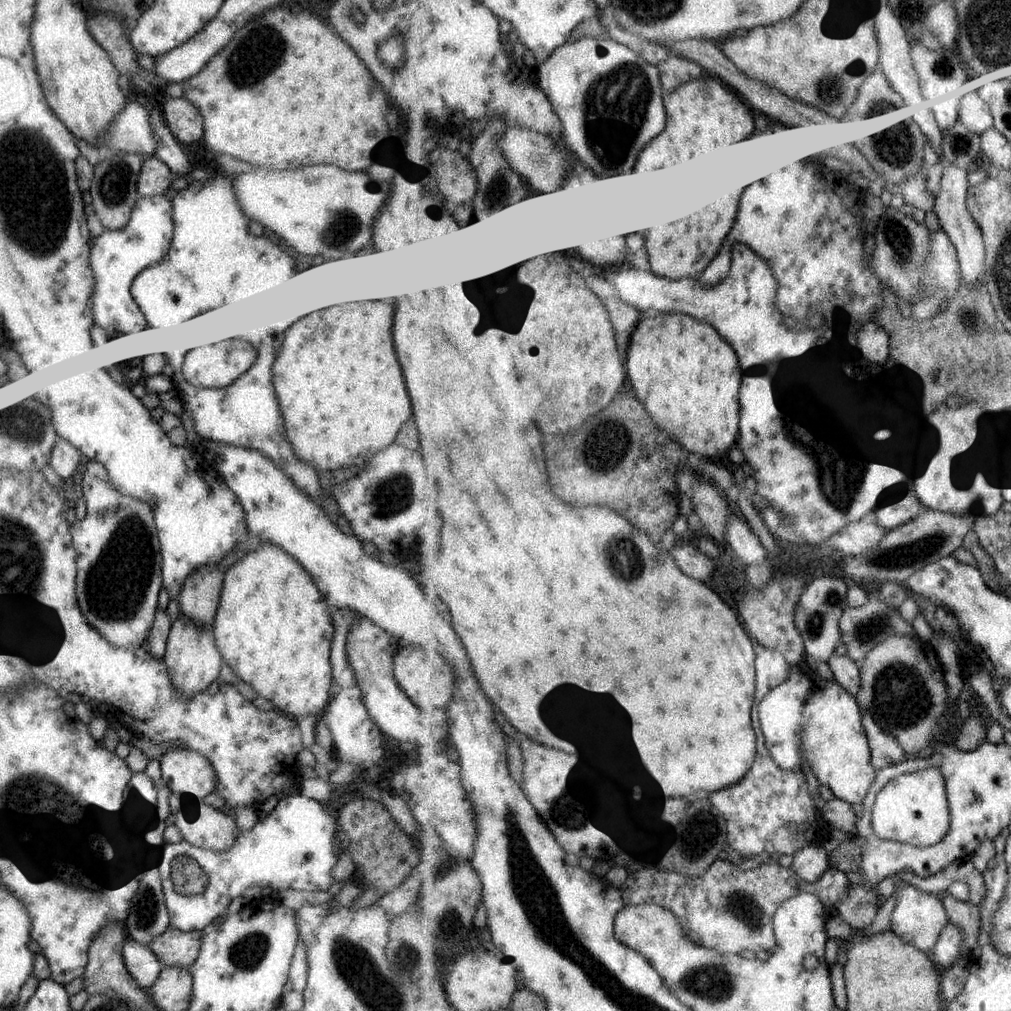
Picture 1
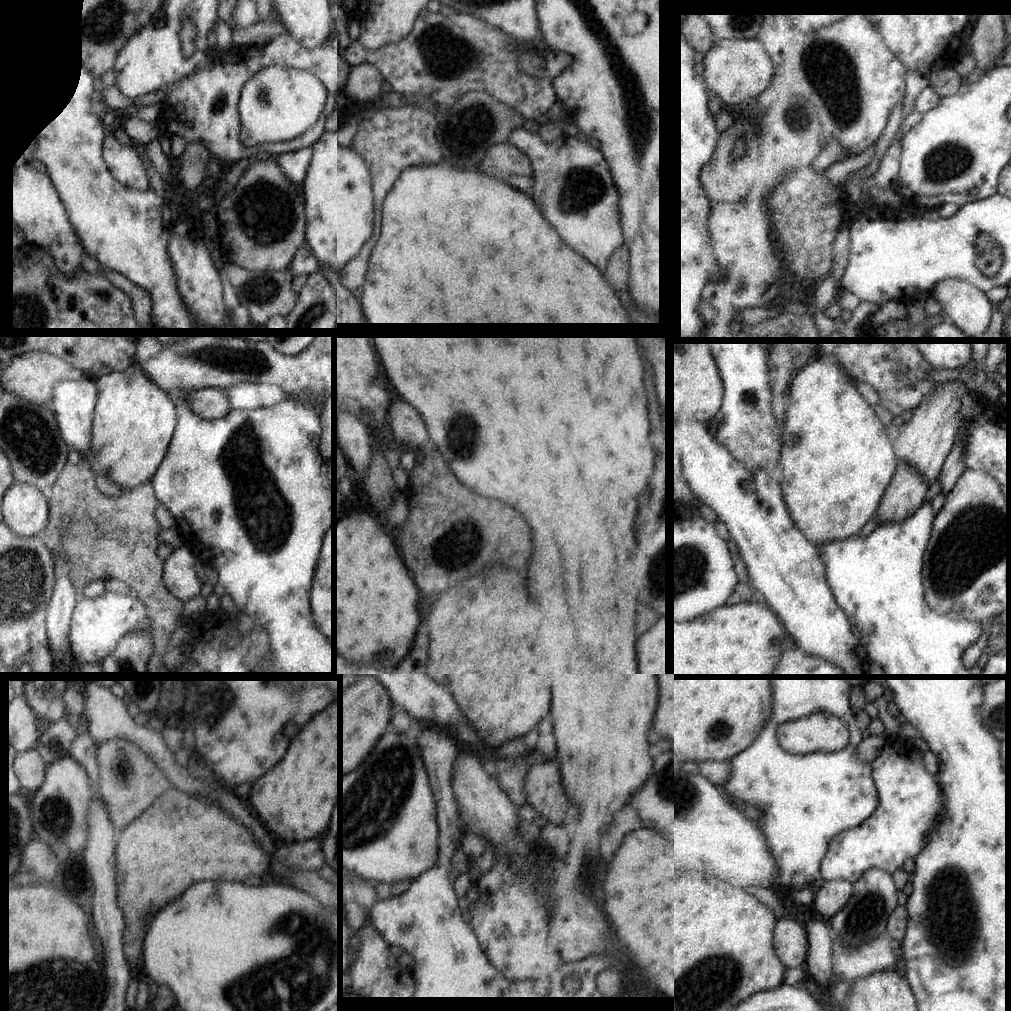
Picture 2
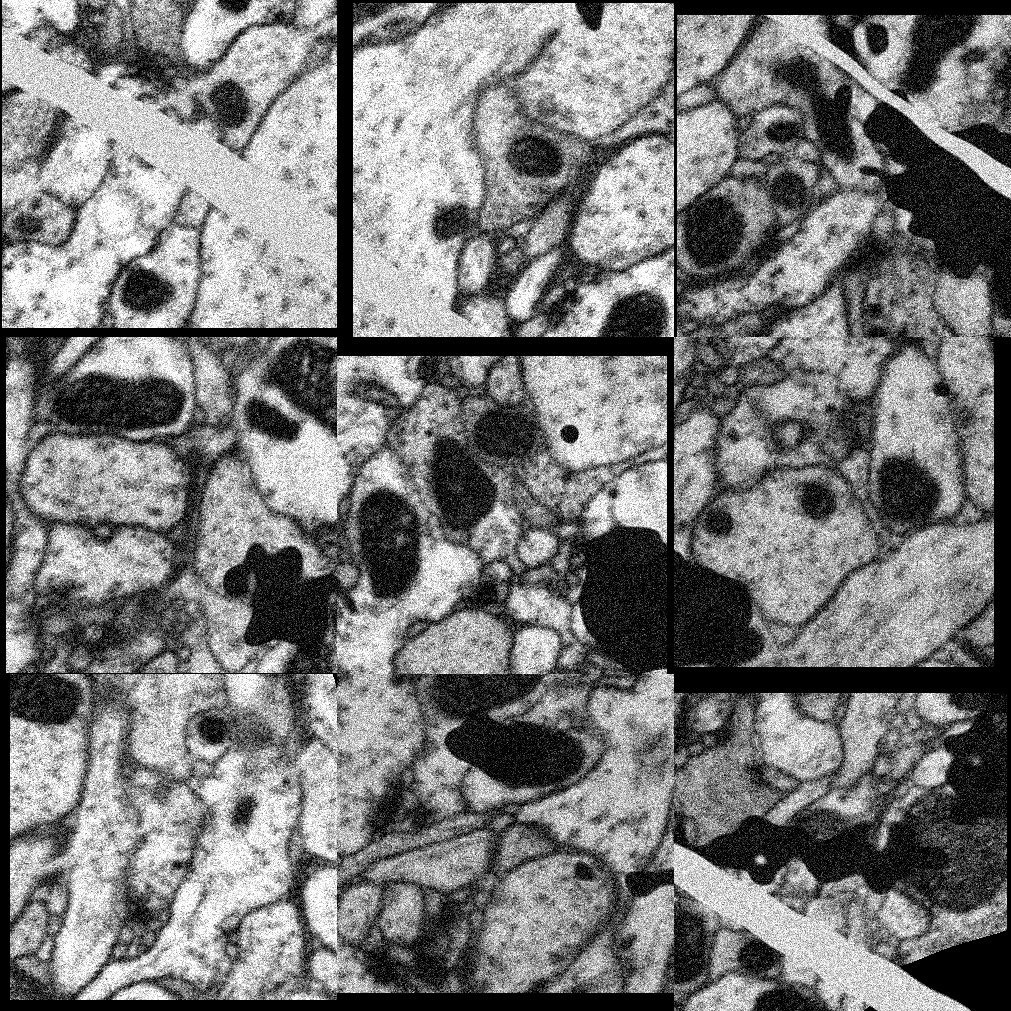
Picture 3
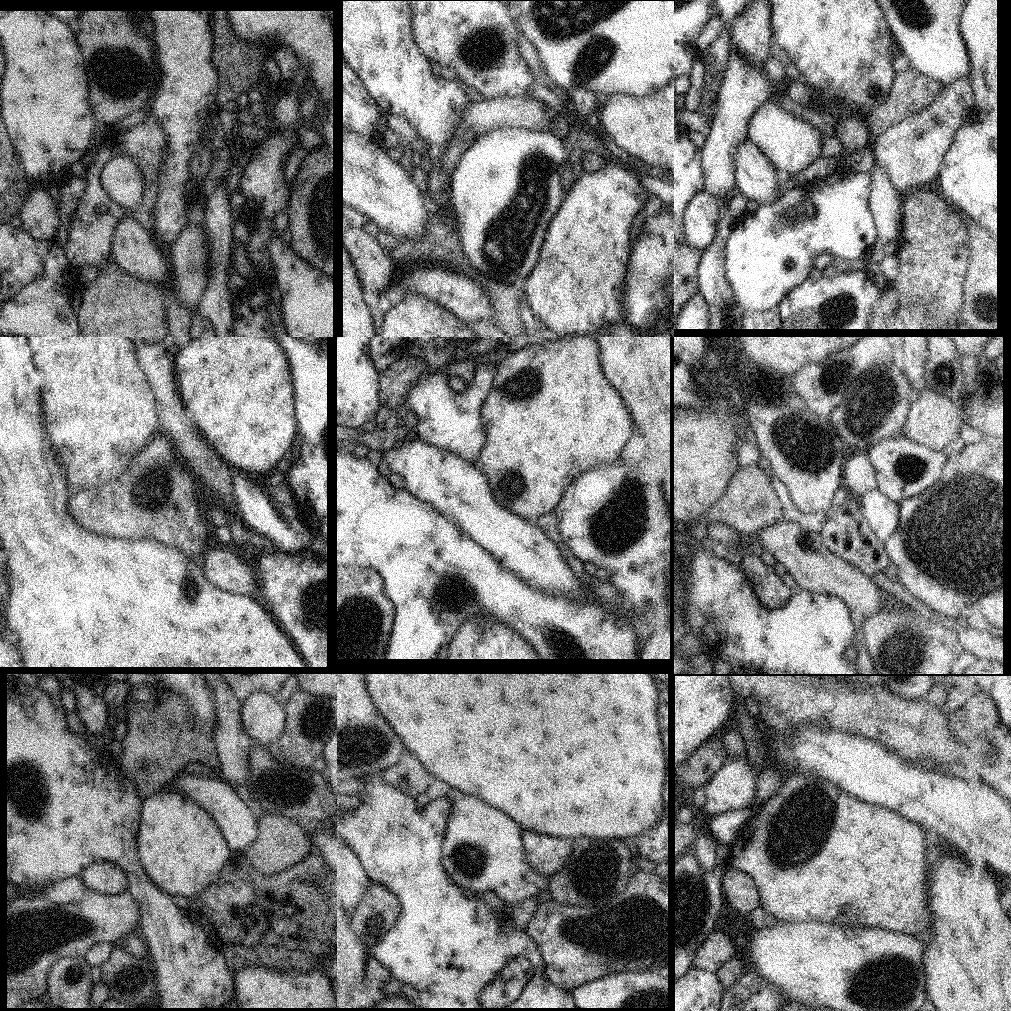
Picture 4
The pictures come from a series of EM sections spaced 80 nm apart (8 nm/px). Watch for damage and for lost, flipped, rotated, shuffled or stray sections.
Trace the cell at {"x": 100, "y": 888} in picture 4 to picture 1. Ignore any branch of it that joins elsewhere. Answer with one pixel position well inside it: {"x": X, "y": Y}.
{"x": 895, "y": 512}

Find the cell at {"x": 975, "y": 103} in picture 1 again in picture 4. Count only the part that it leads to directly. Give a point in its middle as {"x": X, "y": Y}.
{"x": 861, "y": 478}

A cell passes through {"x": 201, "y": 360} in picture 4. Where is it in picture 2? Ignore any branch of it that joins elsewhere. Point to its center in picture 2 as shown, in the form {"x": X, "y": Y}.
{"x": 361, "y": 596}

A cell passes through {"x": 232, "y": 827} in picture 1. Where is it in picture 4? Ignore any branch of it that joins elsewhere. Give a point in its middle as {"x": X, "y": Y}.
{"x": 755, "y": 177}

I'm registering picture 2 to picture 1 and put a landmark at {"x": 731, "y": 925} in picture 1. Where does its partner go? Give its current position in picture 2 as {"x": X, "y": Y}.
{"x": 454, "y": 40}

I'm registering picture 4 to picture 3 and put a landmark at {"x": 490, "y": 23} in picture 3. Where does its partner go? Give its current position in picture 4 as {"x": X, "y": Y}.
{"x": 17, "y": 481}

